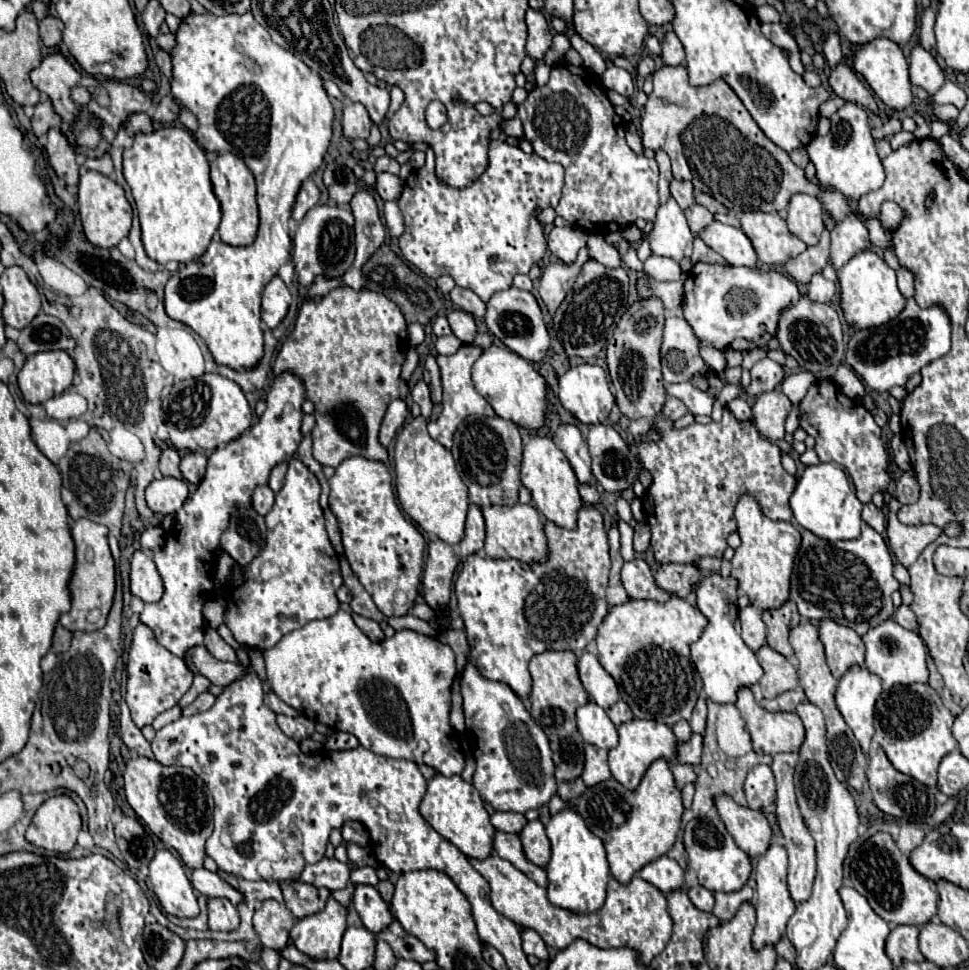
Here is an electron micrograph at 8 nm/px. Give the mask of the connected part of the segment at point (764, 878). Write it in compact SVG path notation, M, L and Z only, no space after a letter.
M771 844L769 850L759 858L757 864L757 896L753 900L755 912L757 912L757 924L753 932L753 950L761 950L765 946L775 946L783 936L785 936L785 924L795 912L793 898L789 896L789 886L787 886L787 852L779 844Z

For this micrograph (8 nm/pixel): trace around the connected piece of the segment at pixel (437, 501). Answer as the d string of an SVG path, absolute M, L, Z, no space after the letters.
M423 416L413 418L409 424L405 424L397 436L395 488L403 512L409 514L411 520L427 534L447 544L459 544L463 540L469 492L459 478L451 452L427 434L427 420Z

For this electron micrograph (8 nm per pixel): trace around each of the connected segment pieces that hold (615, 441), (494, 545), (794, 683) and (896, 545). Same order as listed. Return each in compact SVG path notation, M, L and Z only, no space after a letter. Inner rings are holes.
M591 426L587 434L593 476L607 492L621 492L639 476L639 462L619 432L611 426Z
M515 504L515 506L487 506L481 508L487 526L485 538L485 554L489 558L515 558L523 564L545 564L549 556L549 546L545 540L543 518L531 504Z
M763 644L757 652L757 660L763 666L763 678L761 678L761 690L765 698L775 698L787 690L793 690L799 686L799 676L791 660L787 660L783 654L775 652L767 644Z
M891 500L889 502L889 522L887 522L887 538L889 538L889 548L893 550L895 558L909 568L909 564L913 564L917 560L917 556L925 550L927 544L931 544L939 534L941 528L937 526L905 526L899 522L897 518L897 506L899 502ZM897 504L897 506L893 506Z

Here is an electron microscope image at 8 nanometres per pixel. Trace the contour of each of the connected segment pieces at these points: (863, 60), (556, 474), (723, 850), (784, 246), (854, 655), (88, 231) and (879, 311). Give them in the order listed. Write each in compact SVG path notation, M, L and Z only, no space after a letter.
M877 38L869 44L851 44L855 48L853 52L853 70L861 74L867 84L873 88L877 98L885 102L885 106L893 110L905 110L911 104L911 82L909 82L909 64L903 56L903 50L893 44L893 40Z
M531 434L525 448L523 448L523 462L521 462L521 482L531 492L535 508L559 528L573 530L577 528L577 512L581 510L583 502L579 496L579 482L577 476L565 458L565 454L555 446L549 436Z
M693 818L685 826L683 844L687 850L687 866L697 872L699 884L711 892L737 892L745 886L751 874L749 856L737 848L723 824L713 824L709 818Z
M747 212L741 216L741 228L749 236L759 260L765 264L781 266L807 248L803 240L789 232L779 214Z
M819 620L819 640L825 646L827 664L835 678L841 678L853 664L863 664L863 640L851 628L833 620Z
M89 170L87 174L81 176L77 204L79 204L79 214L81 214L83 228L85 228L85 236L91 244L95 244L99 248L113 248L123 238L129 236L133 208L125 196L125 190L115 180L101 176L101 172Z
M863 250L855 254L841 270L837 270L841 294L839 294L839 306L843 310L843 316L849 326L857 328L875 328L881 326L893 318L899 316L899 312L905 308L905 298L901 296L897 288L895 272L885 264L883 258L879 258L871 250Z

